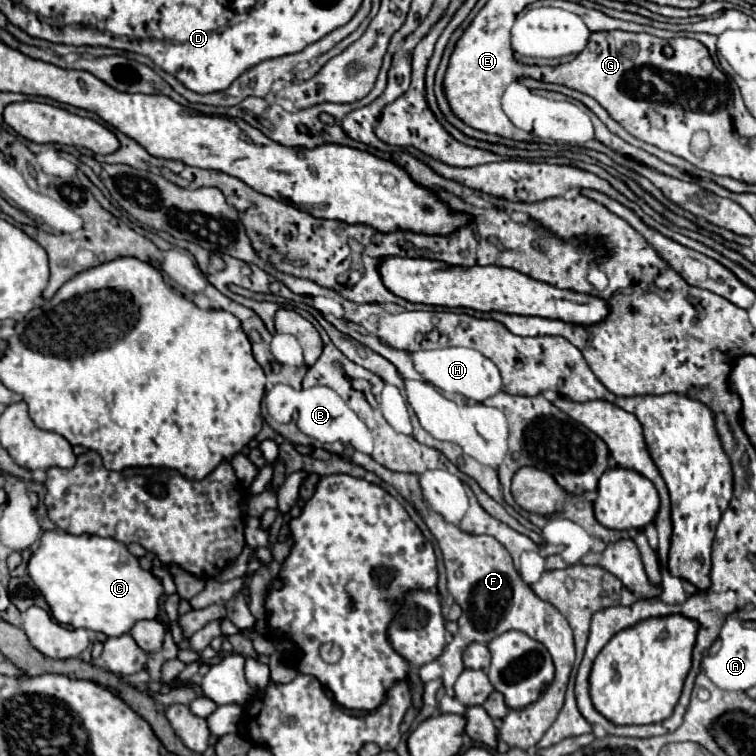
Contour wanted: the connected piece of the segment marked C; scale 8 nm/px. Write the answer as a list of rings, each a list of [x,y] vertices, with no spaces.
[[[61,529],[45,531],[39,539],[39,547],[33,551],[27,561],[27,575],[33,579],[35,587],[45,597],[51,607],[51,615],[57,623],[83,627],[91,631],[101,631],[107,637],[119,637],[141,619],[155,619],[159,613],[159,597],[163,595],[163,587],[153,573],[143,571],[135,555],[127,551],[123,543],[115,539],[105,539],[99,535],[69,535]]]

